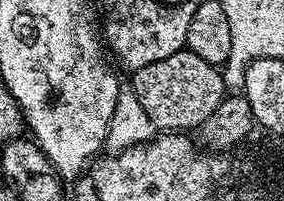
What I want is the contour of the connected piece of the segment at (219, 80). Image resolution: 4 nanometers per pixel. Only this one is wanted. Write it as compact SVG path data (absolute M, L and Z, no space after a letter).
M188 48L176 51L176 55L168 55L168 59L160 59L156 63L148 63L148 67L133 70L132 77L136 99L140 99L145 114L152 119L158 131L197 130L208 115L218 110L219 103L228 93L228 81L219 66L200 59L200 55Z

